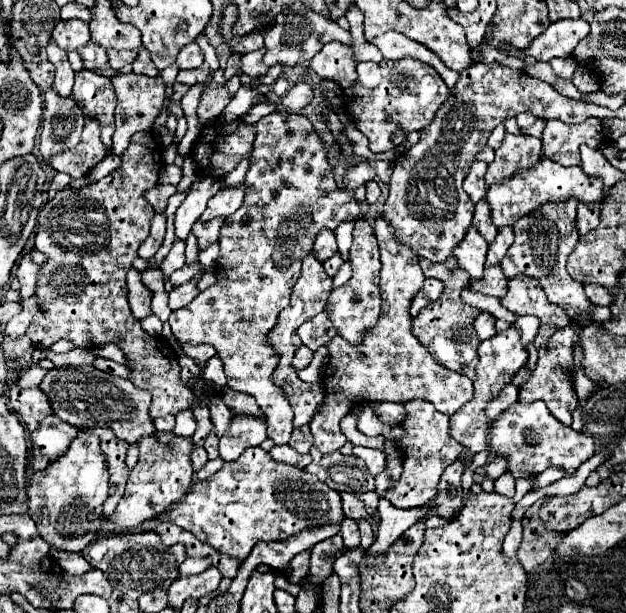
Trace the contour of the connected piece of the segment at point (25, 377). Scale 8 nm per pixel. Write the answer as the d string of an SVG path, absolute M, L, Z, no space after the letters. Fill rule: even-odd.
M33 365L27 373L23 373L17 381L19 387L27 389L27 387L39 387L39 383L43 381L43 375L47 375L47 369L43 369L39 365Z

